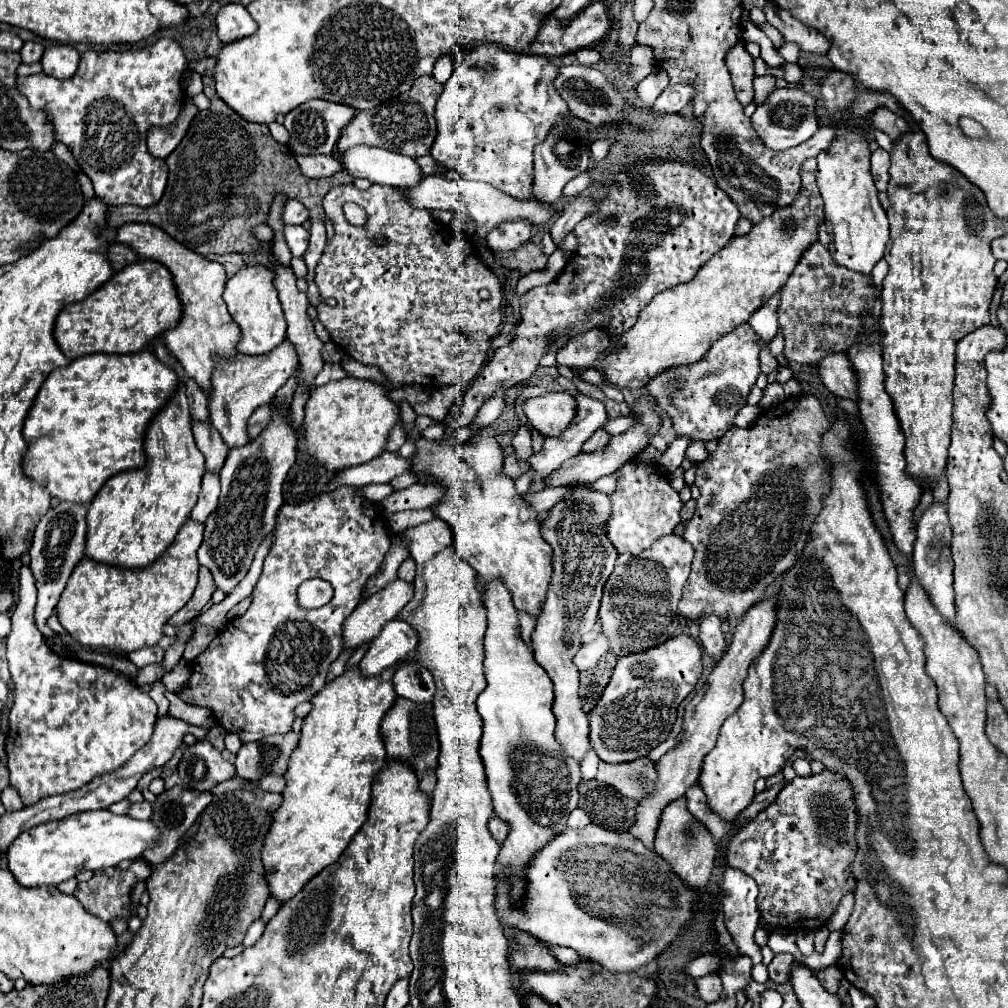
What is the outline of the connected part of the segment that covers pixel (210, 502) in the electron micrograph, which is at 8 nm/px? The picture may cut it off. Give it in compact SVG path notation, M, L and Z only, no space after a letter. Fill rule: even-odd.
M209 472L203 476L203 488L199 494L199 502L191 512L191 520L205 524L211 512L215 512L219 502L219 476L211 476Z

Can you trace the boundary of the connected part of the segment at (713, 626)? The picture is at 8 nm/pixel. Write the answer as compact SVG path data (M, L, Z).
M705 616L701 618L701 634L699 634L701 648L713 658L719 660L725 652L725 636L721 632L721 618L719 616Z

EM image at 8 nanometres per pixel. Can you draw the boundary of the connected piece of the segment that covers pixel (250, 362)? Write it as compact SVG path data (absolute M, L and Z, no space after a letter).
M283 340L277 348L273 348L267 354L259 354L259 356L237 354L231 360L219 362L213 374L213 394L209 398L209 412L211 412L211 424L217 428L217 432L221 434L223 442L229 448L247 446L251 442L247 434L249 416L257 406L273 400L275 392L295 374L297 364L299 364L299 356L289 340Z

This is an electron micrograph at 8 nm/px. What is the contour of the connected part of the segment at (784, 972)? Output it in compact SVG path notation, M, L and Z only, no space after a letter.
M777 954L773 958L773 962L767 966L769 970L769 980L773 982L787 982L789 980L789 972L797 966L805 966L803 962L799 962L793 954Z

